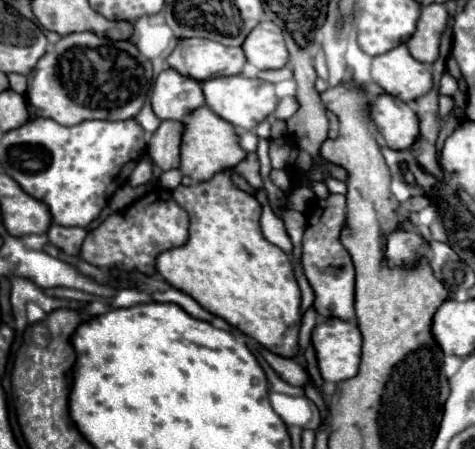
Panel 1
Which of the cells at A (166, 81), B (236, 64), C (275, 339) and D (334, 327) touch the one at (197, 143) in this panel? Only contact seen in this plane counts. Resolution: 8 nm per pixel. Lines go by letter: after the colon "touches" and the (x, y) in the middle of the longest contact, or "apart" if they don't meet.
A: touches (193, 110)
B: apart
C: touches (210, 178)
D: apart

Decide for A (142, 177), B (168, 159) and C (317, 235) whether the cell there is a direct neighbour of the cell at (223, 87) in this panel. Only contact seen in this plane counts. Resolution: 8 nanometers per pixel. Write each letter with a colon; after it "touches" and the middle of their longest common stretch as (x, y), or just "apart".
A: apart
B: apart
C: apart

